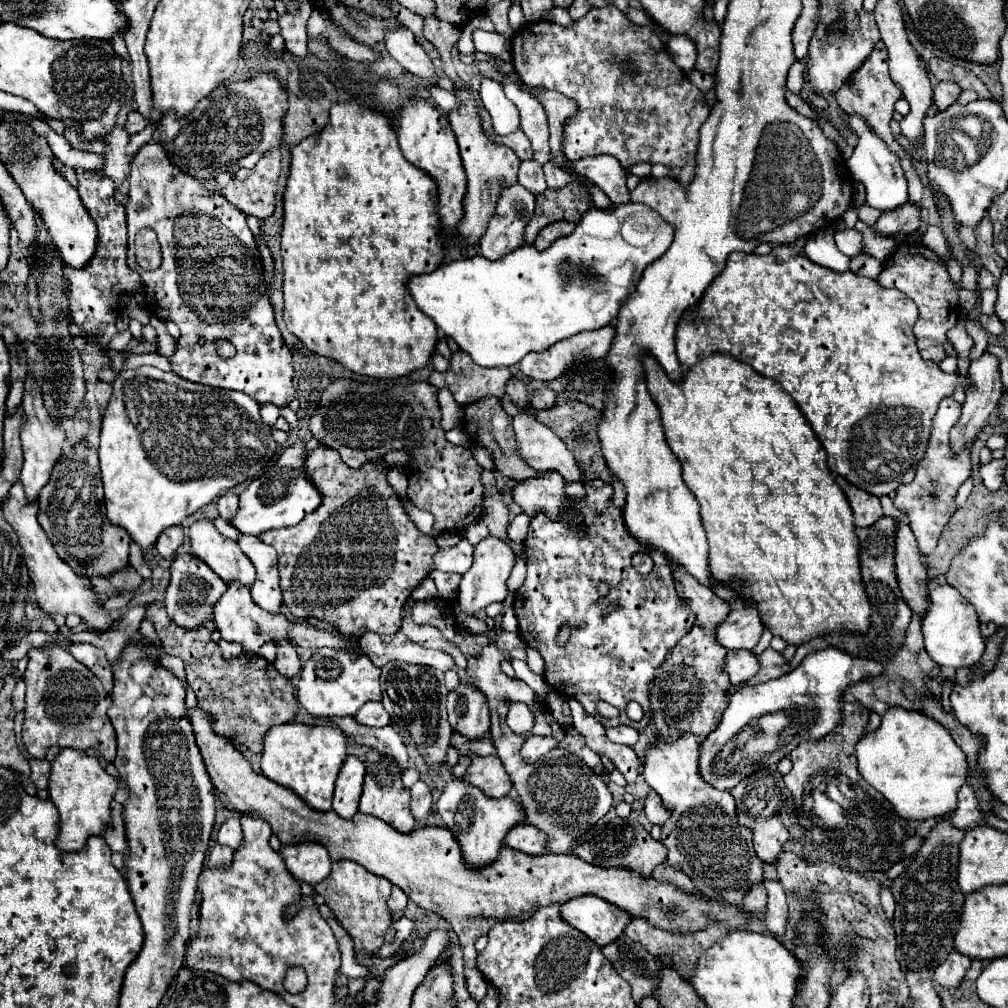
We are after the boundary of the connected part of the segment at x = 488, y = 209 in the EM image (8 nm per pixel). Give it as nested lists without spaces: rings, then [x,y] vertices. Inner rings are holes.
[[[458,92],[460,96],[460,108],[456,112],[450,112],[450,126],[458,138],[458,146],[460,146],[460,156],[466,168],[466,176],[468,176],[468,192],[462,200],[464,206],[464,218],[458,224],[458,238],[460,238],[460,248],[474,248],[480,238],[484,236],[490,218],[494,216],[496,210],[496,202],[498,196],[502,192],[502,188],[512,186],[516,182],[518,176],[518,166],[520,166],[520,158],[508,148],[508,146],[498,146],[494,144],[482,130],[482,122],[476,110],[476,102],[468,92]]]

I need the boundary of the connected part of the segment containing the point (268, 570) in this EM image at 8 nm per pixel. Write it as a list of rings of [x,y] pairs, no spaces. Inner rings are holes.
[[[240,536],[238,540],[242,552],[252,560],[256,566],[256,582],[250,586],[254,602],[268,610],[268,612],[280,612],[282,606],[282,592],[278,586],[278,560],[276,550],[270,544],[264,544],[258,536]]]

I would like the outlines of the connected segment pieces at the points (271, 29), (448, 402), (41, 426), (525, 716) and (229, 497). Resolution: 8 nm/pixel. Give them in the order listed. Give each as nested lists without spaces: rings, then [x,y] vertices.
[[[252,18],[252,26],[254,28],[258,28],[258,30],[262,30],[262,32],[266,32],[266,34],[270,34],[270,36],[274,36],[274,34],[278,34],[280,32],[280,26],[278,26],[278,22],[276,20],[260,20],[260,18]]]
[[[446,388],[438,390],[438,402],[440,402],[440,408],[442,408],[442,420],[440,420],[442,428],[452,430],[454,426],[460,426],[464,408],[456,404],[456,400],[452,398],[452,394]]]
[[[26,376],[26,386],[24,386],[24,400],[22,400],[22,408],[26,412],[26,424],[22,426],[22,452],[24,452],[24,466],[22,466],[22,476],[20,482],[24,486],[26,498],[30,504],[38,502],[38,494],[40,490],[48,484],[50,474],[54,470],[54,464],[58,462],[58,458],[62,456],[62,446],[66,440],[64,430],[58,424],[52,424],[52,418],[48,416],[48,410],[42,404],[42,396],[36,390],[36,384],[32,380],[32,376]]]
[[[516,702],[509,705],[506,722],[514,733],[526,734],[534,726],[534,716],[526,704]]]
[[[232,492],[220,496],[220,500],[218,500],[218,512],[220,512],[220,516],[226,522],[230,522],[236,516],[236,512],[238,512],[238,496],[232,494]]]

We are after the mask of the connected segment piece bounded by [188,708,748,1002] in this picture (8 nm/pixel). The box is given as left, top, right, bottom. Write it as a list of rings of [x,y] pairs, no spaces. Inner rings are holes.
[[[194,708],[188,710],[188,716],[192,720],[196,744],[202,752],[210,780],[212,784],[216,784],[218,798],[228,810],[256,814],[268,820],[272,832],[280,838],[282,844],[298,844],[310,840],[320,842],[328,848],[330,858],[334,862],[352,860],[370,870],[372,874],[380,874],[382,878],[400,886],[406,896],[414,900],[420,908],[432,910],[446,918],[460,938],[460,948],[464,952],[466,966],[466,986],[476,1002],[486,998],[488,984],[476,968],[478,952],[474,948],[474,942],[480,936],[486,936],[496,922],[536,912],[540,906],[548,906],[552,902],[562,904],[580,894],[594,894],[624,908],[632,916],[644,916],[650,920],[650,924],[672,932],[700,930],[710,918],[724,920],[732,930],[736,930],[748,918],[746,912],[708,898],[688,896],[672,884],[660,884],[652,878],[640,880],[636,872],[628,872],[624,868],[600,868],[572,854],[528,856],[504,844],[494,862],[482,868],[470,868],[470,864],[466,864],[464,860],[460,842],[448,828],[426,826],[412,830],[410,834],[400,834],[384,820],[364,816],[360,812],[356,812],[350,820],[336,816],[334,810],[316,812],[308,804],[304,804],[304,800],[300,800],[292,790],[286,790],[264,774],[256,774],[250,762],[234,748],[232,740],[218,736],[210,728],[210,714],[204,714],[200,708]]]

